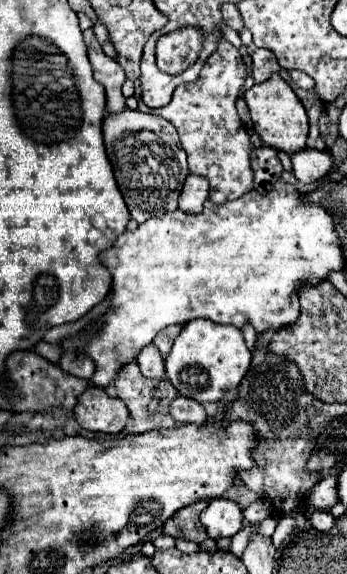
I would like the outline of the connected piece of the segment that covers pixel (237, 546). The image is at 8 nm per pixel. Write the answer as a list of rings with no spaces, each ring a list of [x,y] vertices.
[[[244,526],[244,528],[232,538],[230,552],[232,552],[236,558],[240,558],[242,552],[244,552],[244,548],[248,546],[248,542],[250,542],[250,534],[254,534],[254,528],[252,528],[252,526]]]

